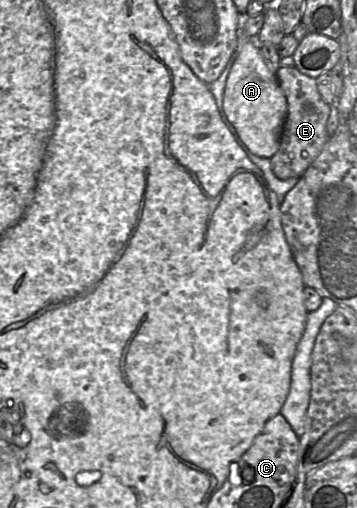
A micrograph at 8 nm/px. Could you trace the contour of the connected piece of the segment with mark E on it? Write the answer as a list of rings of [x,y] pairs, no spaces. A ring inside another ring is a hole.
[[[280,67],[275,75],[287,99],[288,114],[283,126],[279,148],[270,158],[271,166],[275,176],[281,180],[300,178],[318,157],[330,138],[326,129],[330,105],[318,92],[316,79],[302,74],[295,67]]]

